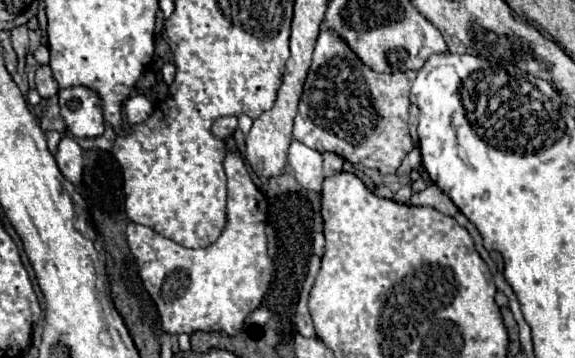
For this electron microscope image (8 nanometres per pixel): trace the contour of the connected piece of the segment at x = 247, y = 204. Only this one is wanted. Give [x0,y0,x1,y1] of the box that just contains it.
[127,148,273,334]

